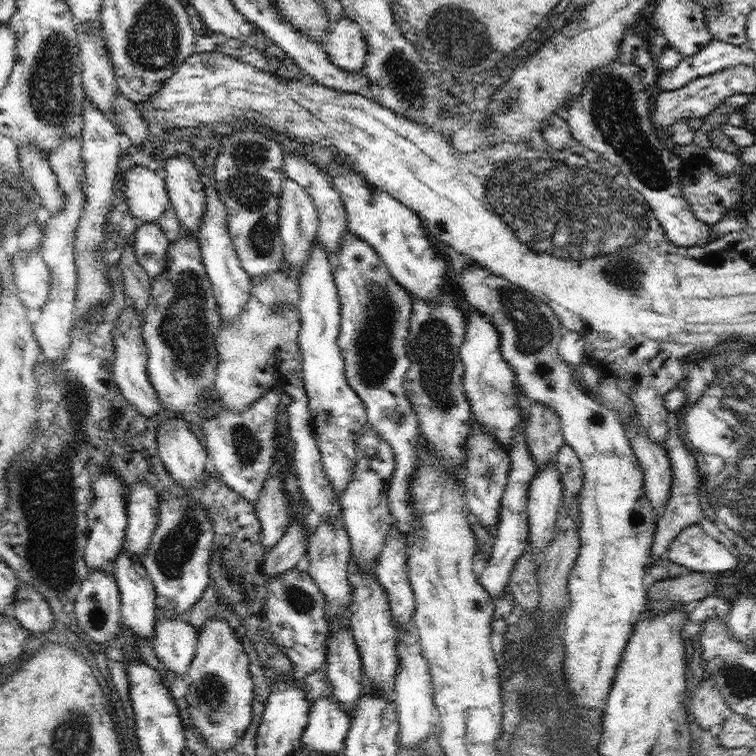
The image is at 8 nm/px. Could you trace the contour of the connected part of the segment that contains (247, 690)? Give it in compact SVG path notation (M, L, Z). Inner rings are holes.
M208 618L198 636L194 660L185 678L188 681L186 702L192 726L206 740L208 749L227 752L234 749L252 720L254 685L250 660L236 636L236 630L224 618Z

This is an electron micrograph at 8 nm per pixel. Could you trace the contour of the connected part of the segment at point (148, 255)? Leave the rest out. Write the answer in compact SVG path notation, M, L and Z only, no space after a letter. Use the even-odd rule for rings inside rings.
M146 222L138 228L134 236L134 249L140 267L148 274L151 282L165 272L170 242L160 225Z

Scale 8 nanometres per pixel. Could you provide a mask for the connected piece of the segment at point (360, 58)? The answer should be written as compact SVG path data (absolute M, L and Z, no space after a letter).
M343 16L334 28L329 30L327 37L328 40L322 46L332 65L350 74L363 72L368 44L354 20Z

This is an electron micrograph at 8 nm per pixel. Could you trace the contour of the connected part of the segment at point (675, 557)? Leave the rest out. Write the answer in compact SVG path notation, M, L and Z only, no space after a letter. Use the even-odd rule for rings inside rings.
M697 523L686 526L668 548L664 560L690 571L720 573L736 568L738 554L709 536Z

